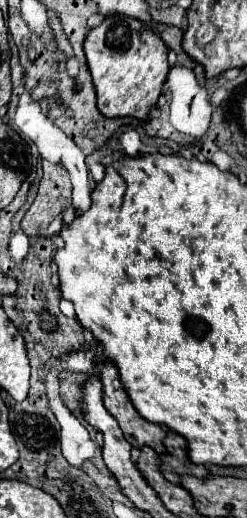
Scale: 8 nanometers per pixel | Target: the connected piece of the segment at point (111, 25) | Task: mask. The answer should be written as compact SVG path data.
M107 16L99 26L89 30L85 38L85 56L93 76L99 112L107 118L133 116L147 120L169 74L167 46L161 36L137 18Z

